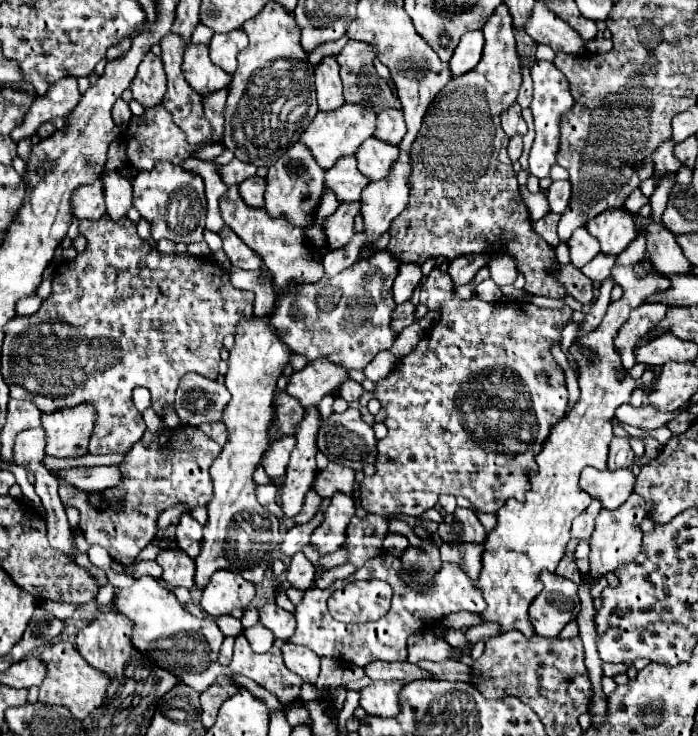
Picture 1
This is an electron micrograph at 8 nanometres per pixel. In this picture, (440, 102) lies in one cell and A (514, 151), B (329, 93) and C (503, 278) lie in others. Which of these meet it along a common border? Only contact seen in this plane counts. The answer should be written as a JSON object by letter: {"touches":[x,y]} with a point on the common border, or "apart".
{"A":{"touches":[507,152]},"B":"apart","C":{"touches":[506,254]}}

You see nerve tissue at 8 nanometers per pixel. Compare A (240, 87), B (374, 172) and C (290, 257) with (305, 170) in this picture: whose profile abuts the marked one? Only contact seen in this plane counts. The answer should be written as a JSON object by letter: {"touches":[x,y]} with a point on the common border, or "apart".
{"A":{"touches":[284,153]},"B":"apart","C":{"touches":[285,217]}}

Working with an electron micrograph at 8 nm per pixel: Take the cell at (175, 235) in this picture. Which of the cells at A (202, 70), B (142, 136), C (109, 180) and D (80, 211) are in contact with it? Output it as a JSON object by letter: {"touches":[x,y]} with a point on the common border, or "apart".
{"A":"apart","B":{"touches":[157,162]},"C":{"touches":[132,193]},"D":"apart"}

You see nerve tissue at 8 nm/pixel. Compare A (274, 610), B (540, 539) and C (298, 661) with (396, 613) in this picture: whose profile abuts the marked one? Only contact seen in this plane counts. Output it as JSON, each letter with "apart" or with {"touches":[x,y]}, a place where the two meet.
{"A":{"touches":[295,627]},"B":{"touches":[482,596]},"C":{"touches":[305,647]}}

